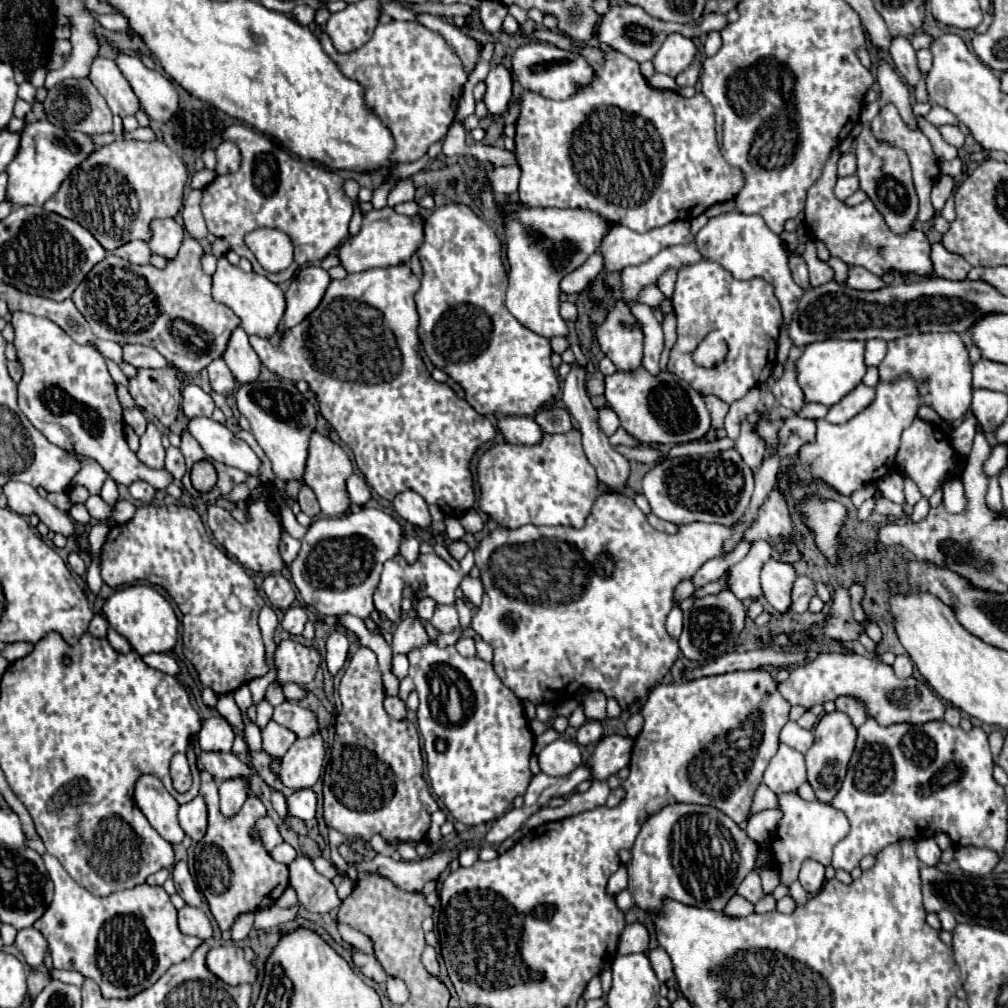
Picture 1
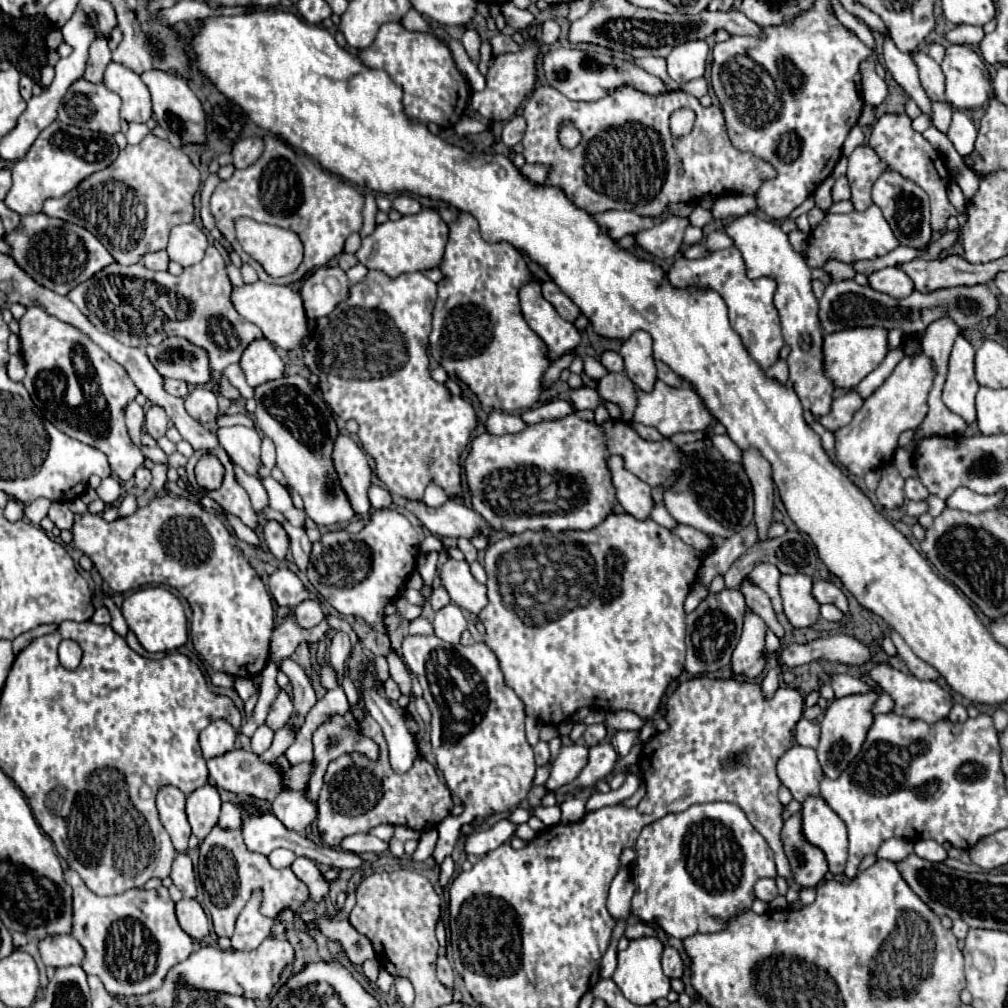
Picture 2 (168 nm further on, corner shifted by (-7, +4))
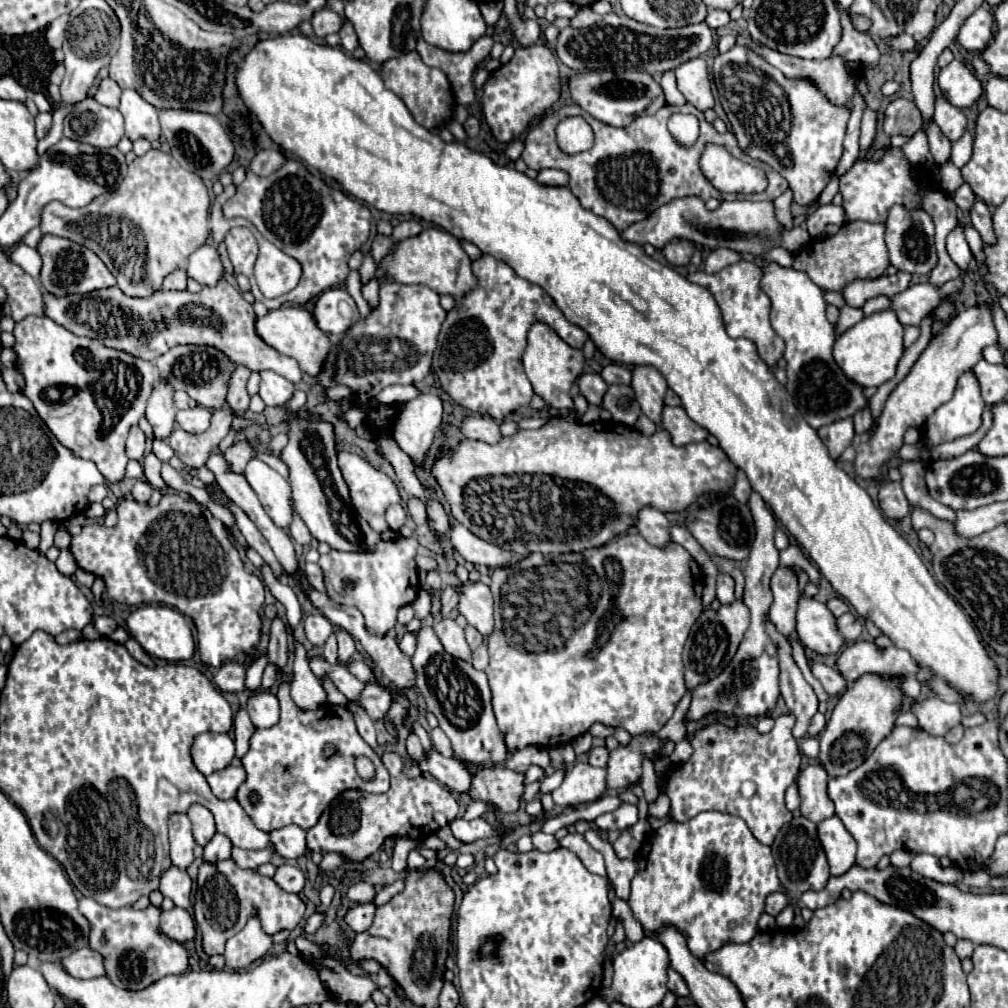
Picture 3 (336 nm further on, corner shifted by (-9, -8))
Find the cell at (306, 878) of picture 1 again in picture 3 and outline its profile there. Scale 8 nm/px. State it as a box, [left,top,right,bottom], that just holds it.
[273,865,307,893]

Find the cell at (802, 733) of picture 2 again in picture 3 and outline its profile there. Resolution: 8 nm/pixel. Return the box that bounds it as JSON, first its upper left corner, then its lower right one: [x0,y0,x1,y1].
[799,737,819,759]

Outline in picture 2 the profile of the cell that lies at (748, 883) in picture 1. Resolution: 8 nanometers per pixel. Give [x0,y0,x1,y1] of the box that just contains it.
[755,879,777,901]

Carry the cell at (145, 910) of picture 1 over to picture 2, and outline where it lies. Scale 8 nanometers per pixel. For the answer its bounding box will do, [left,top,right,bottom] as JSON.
[65,869,193,997]

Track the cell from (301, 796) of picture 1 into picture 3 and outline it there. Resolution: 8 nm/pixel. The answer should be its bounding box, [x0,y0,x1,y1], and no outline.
[271,825,307,859]

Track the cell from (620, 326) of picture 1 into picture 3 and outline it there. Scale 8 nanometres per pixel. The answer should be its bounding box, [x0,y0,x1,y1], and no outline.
[631,365,667,425]

